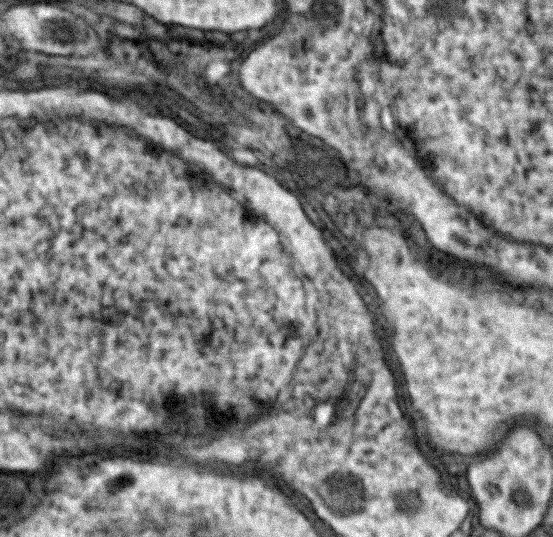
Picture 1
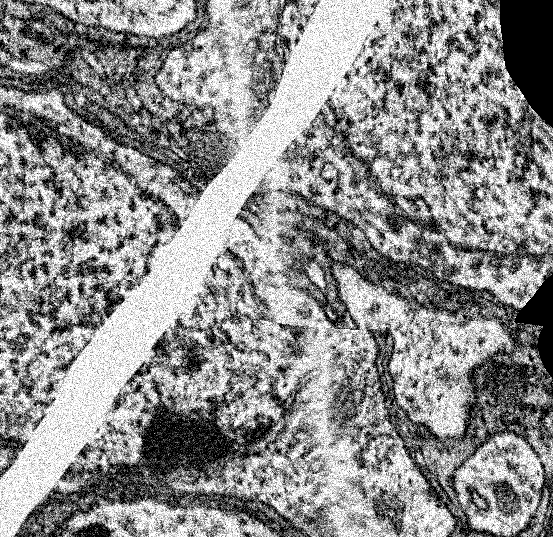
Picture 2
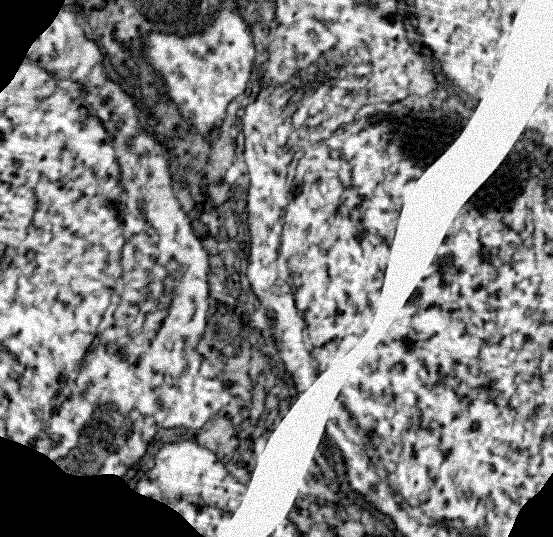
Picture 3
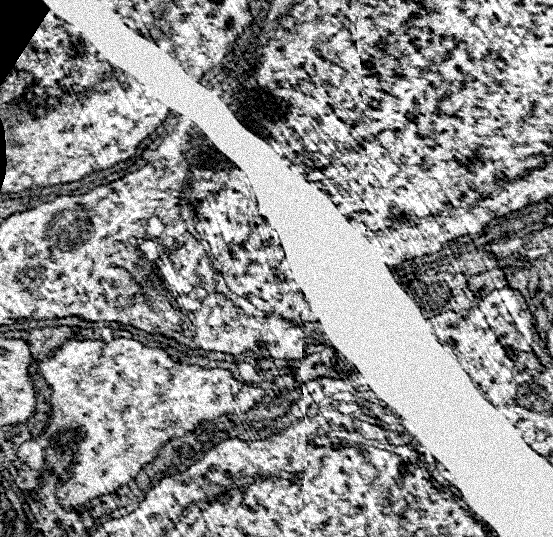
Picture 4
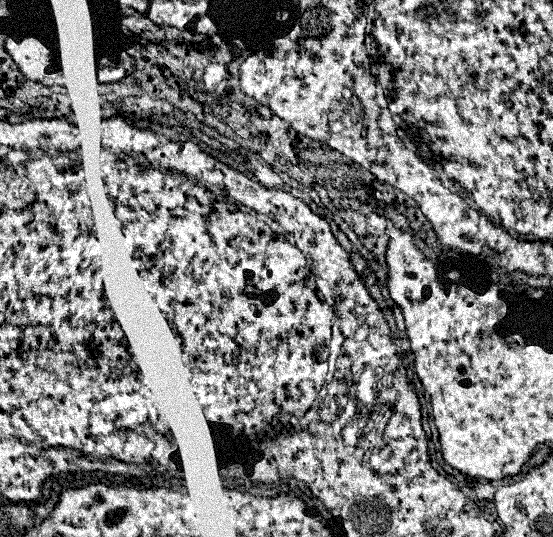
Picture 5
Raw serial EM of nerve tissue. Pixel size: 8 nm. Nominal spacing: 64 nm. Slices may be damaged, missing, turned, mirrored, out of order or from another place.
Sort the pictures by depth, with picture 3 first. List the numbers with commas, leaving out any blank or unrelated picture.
3, 2, 4, 1, 5

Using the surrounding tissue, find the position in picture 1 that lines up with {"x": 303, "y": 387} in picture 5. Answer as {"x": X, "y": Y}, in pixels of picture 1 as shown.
{"x": 275, "y": 364}

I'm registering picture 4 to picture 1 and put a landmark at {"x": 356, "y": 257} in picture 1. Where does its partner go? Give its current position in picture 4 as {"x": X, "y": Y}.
{"x": 256, "y": 372}

